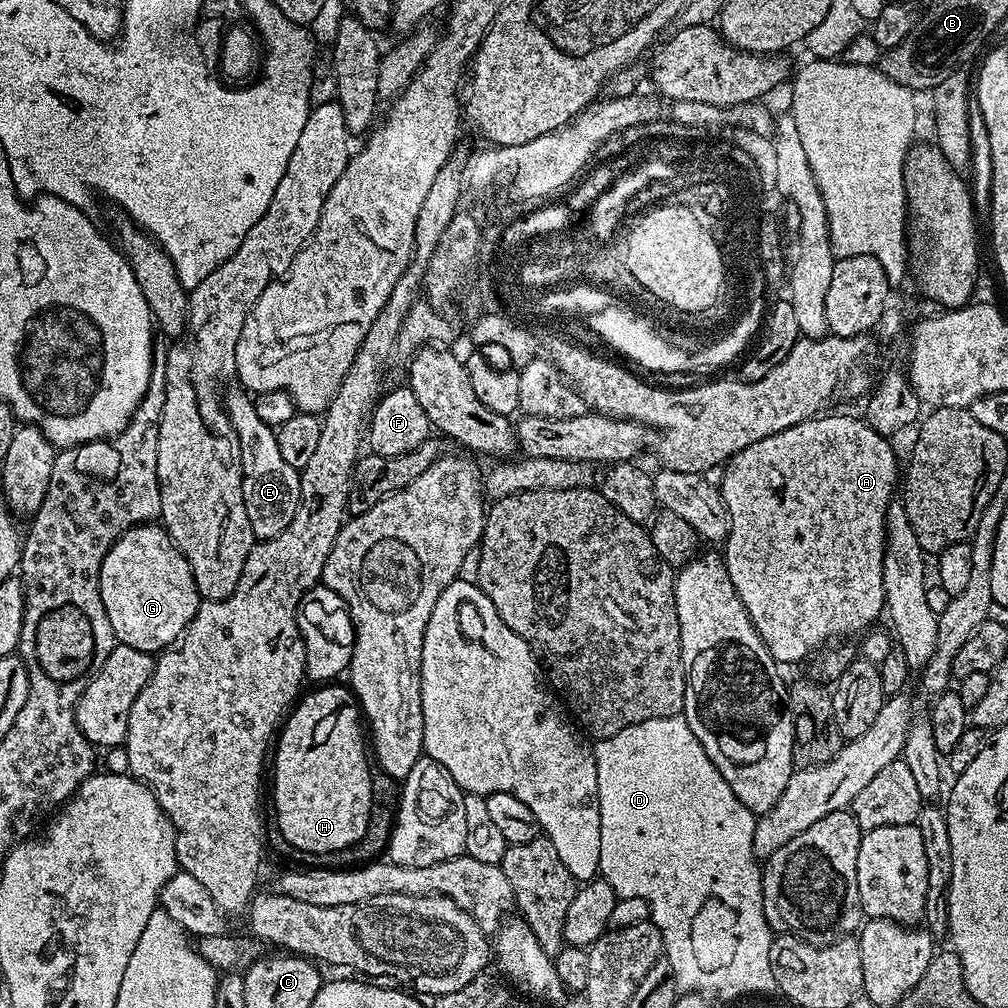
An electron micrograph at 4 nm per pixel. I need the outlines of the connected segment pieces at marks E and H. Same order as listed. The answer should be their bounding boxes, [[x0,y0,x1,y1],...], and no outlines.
[[222,387,300,541],[274,686,374,852]]

